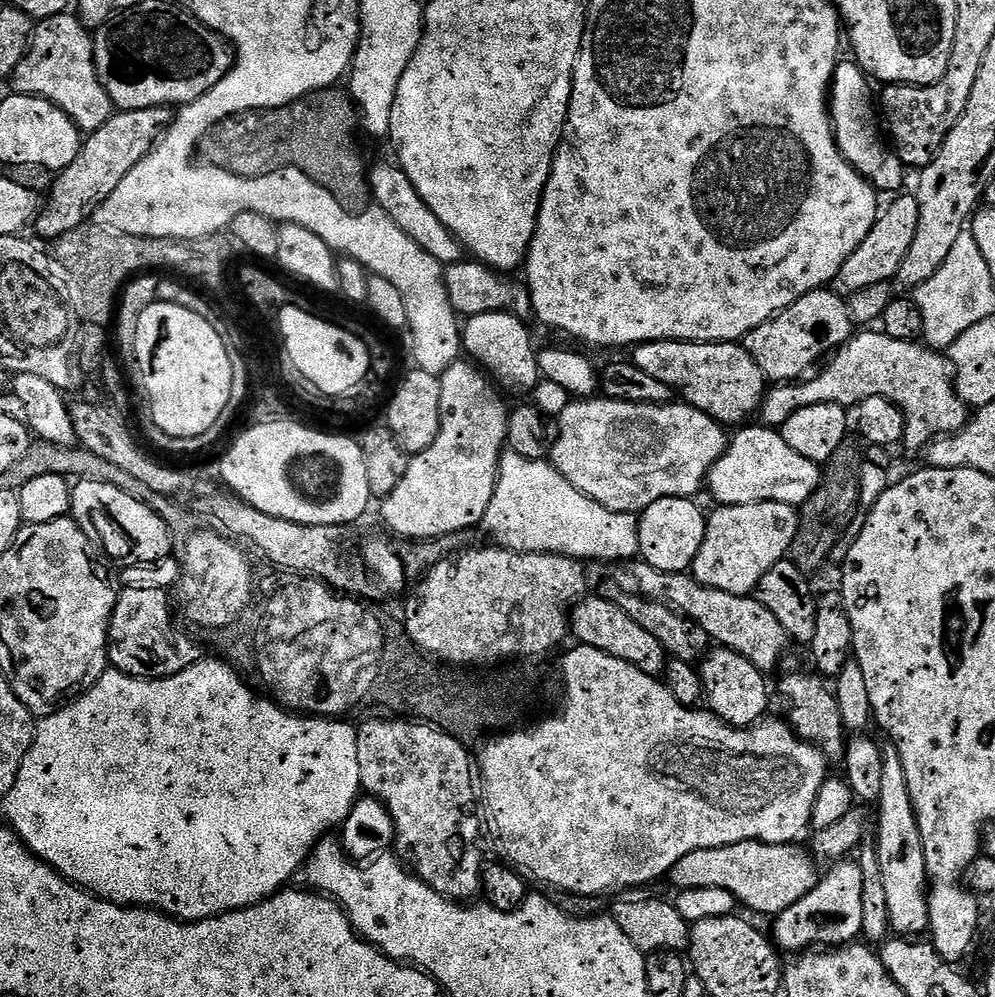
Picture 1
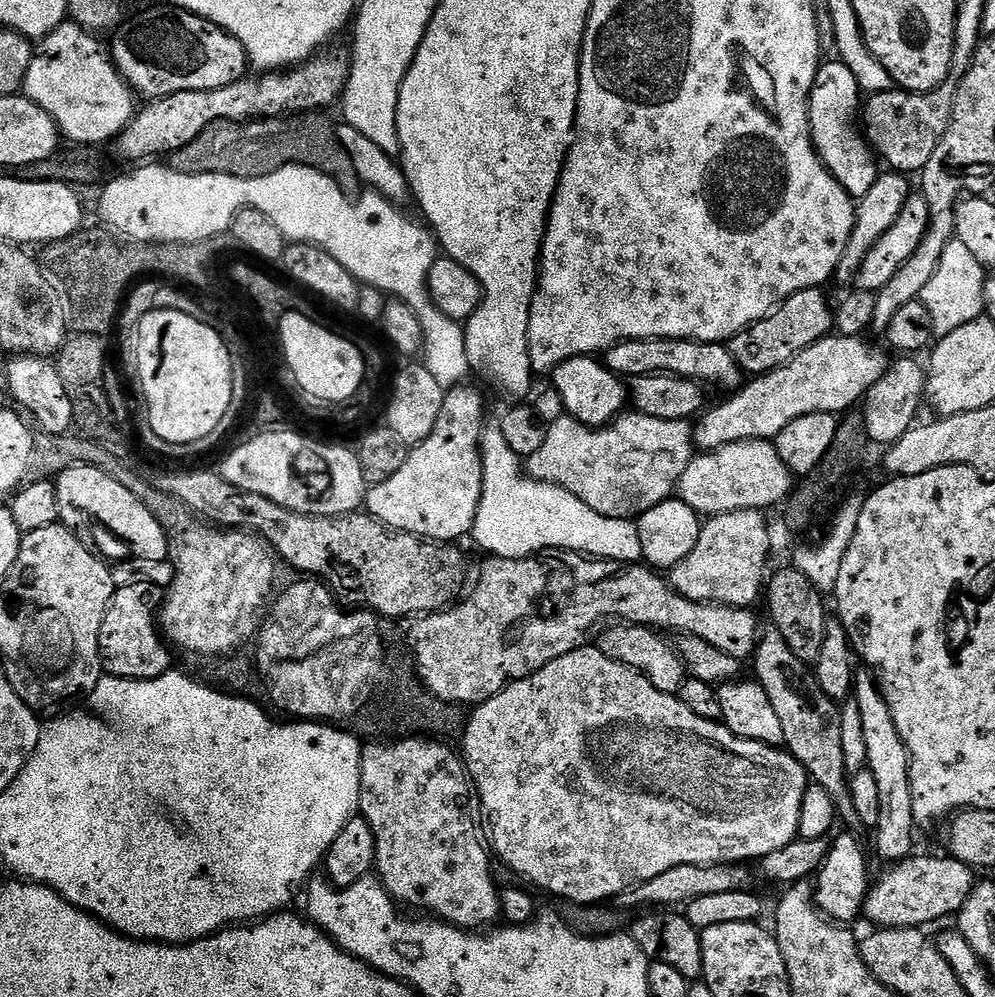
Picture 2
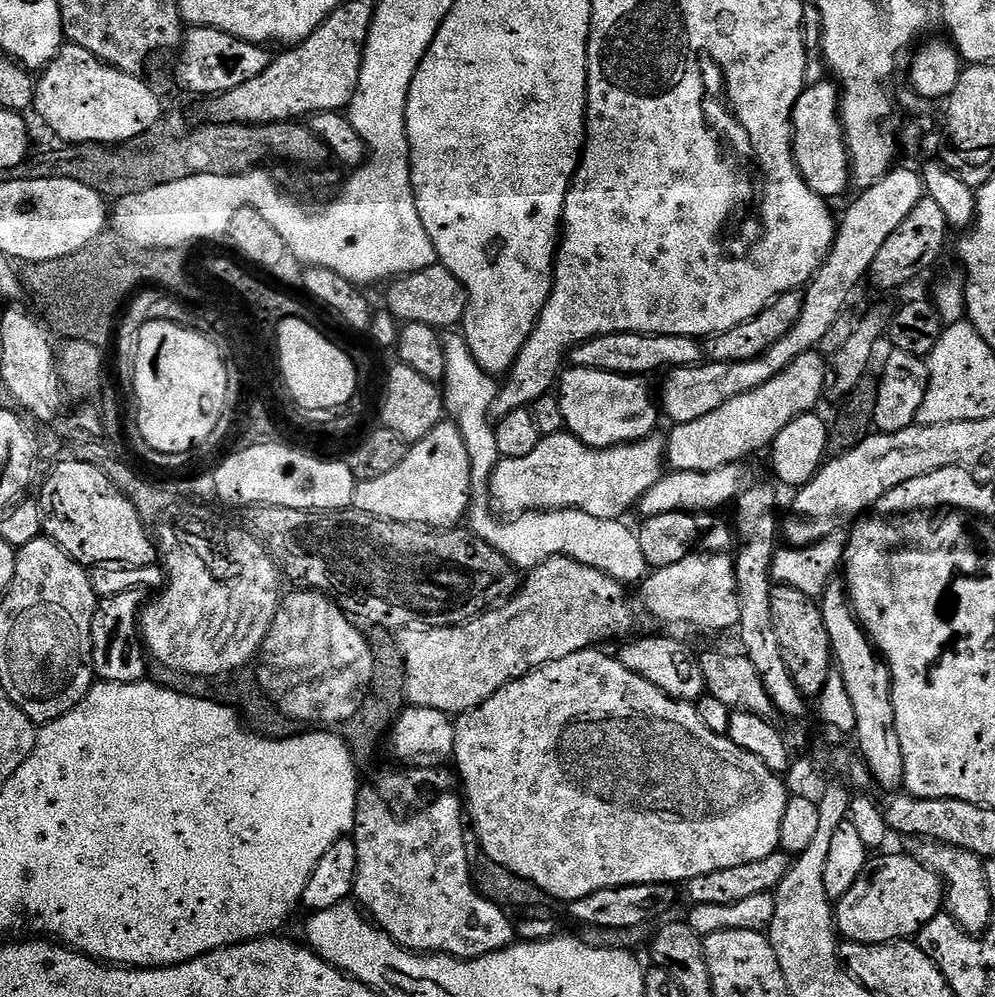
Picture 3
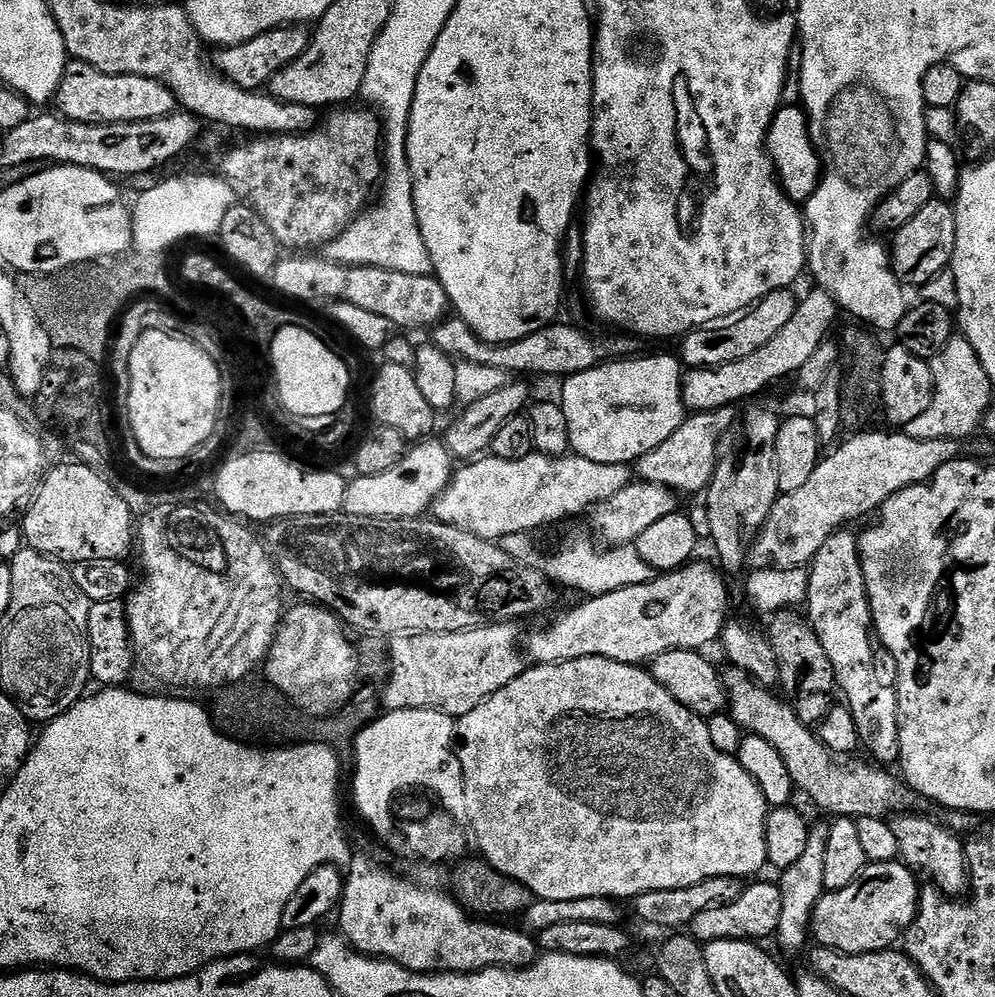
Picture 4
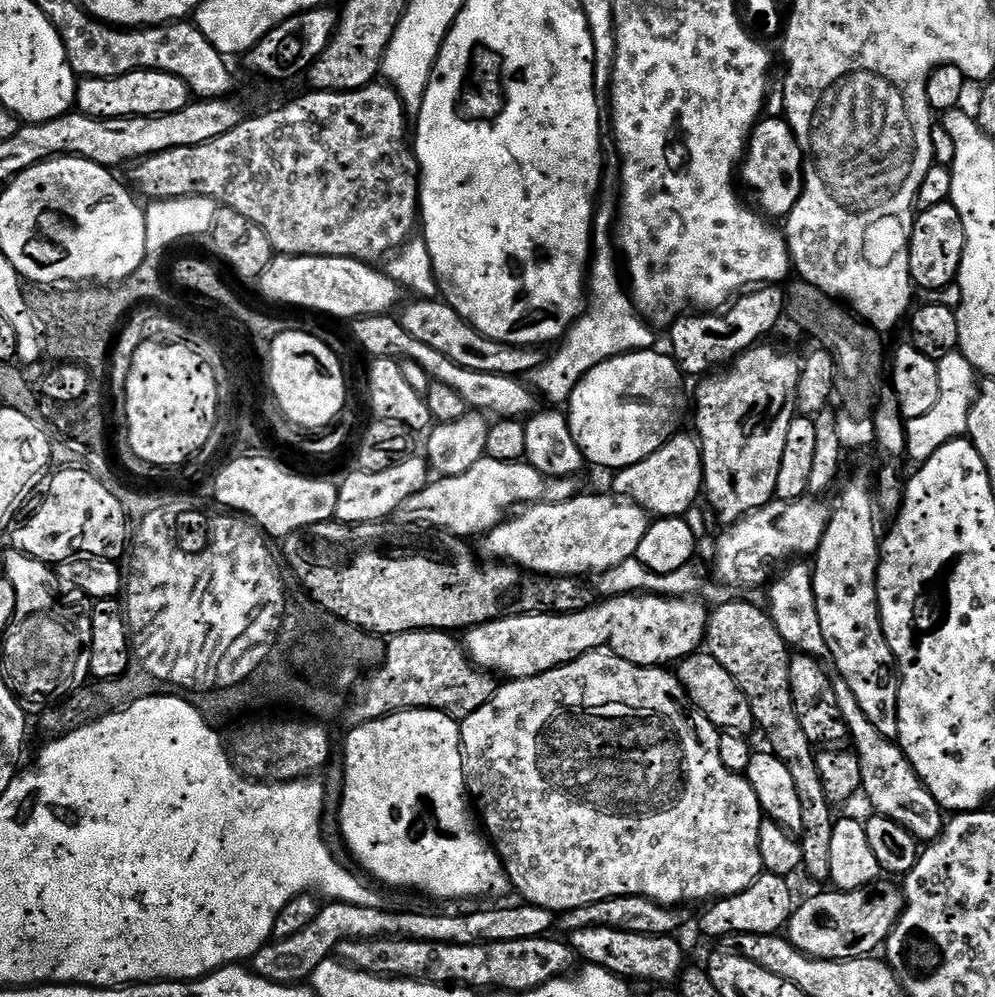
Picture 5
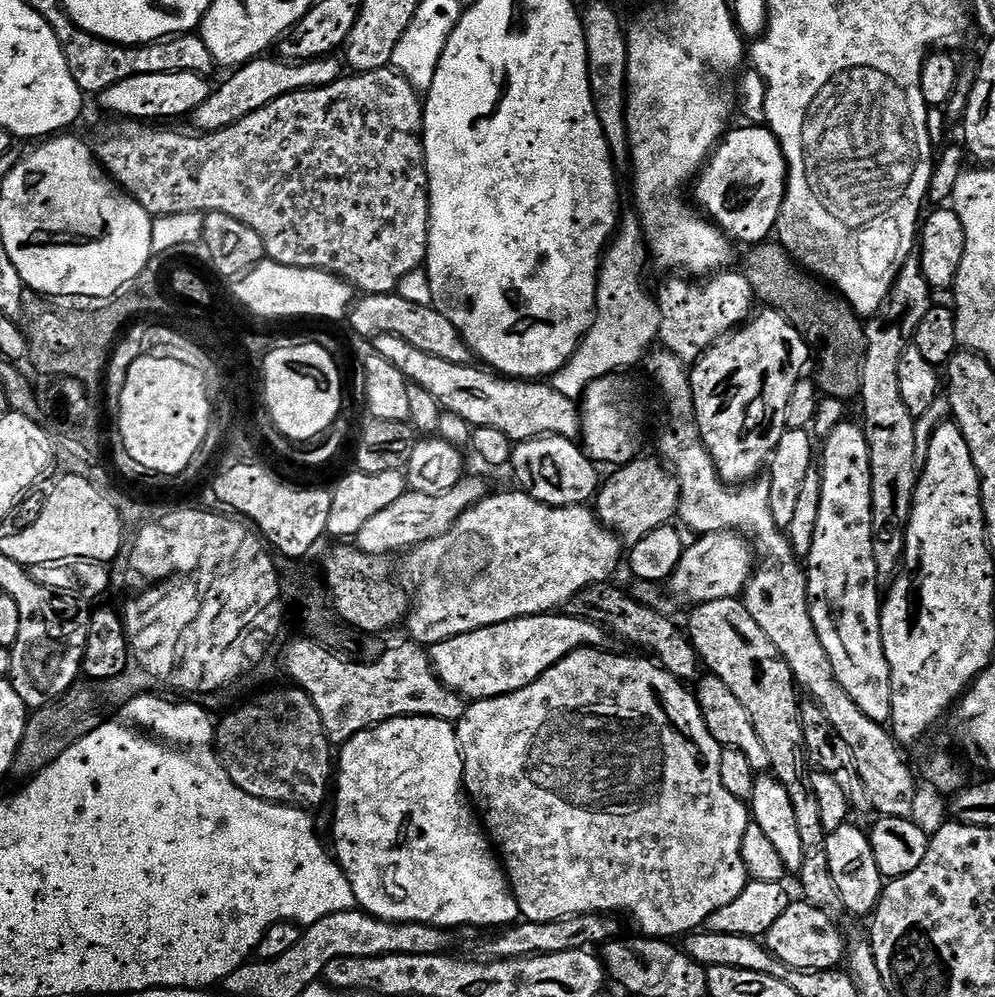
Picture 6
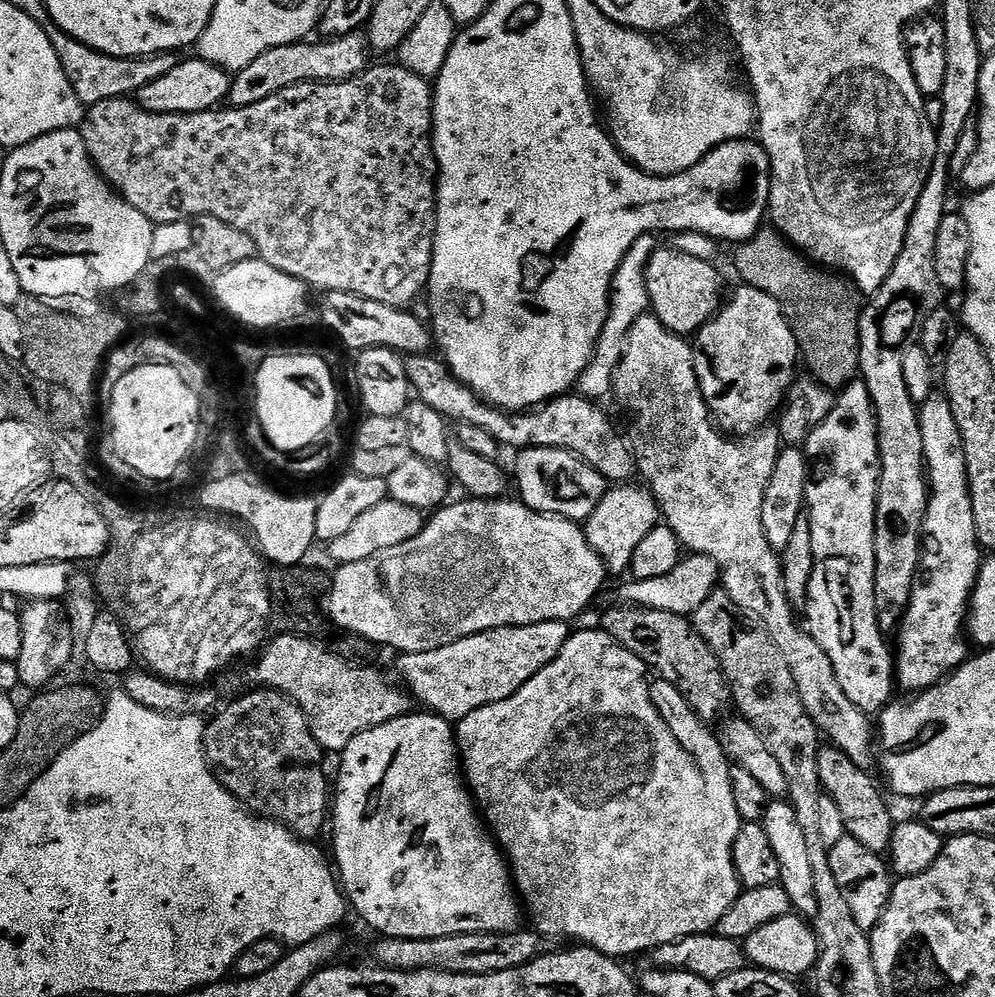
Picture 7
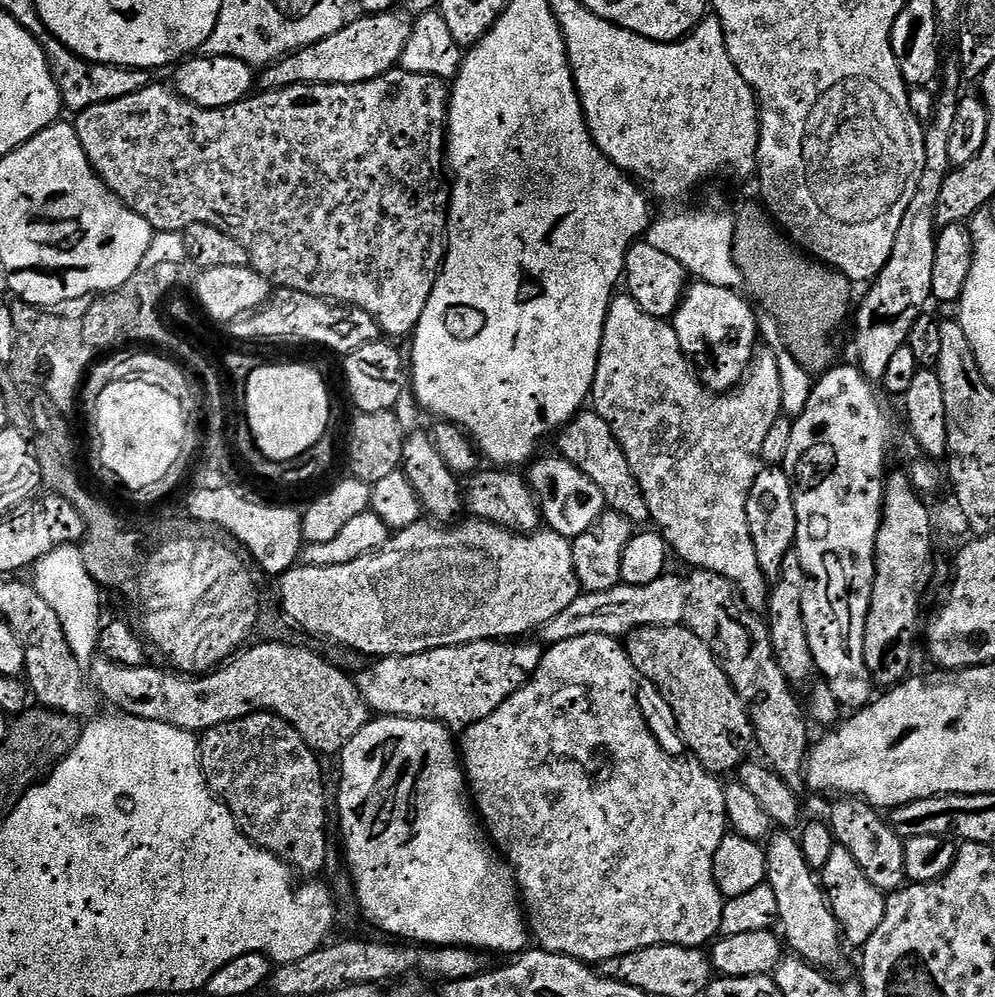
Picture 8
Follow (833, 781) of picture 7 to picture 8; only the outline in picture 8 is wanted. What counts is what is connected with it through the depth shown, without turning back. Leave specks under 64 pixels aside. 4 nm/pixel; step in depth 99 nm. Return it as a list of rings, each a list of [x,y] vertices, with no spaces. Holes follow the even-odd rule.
[[[840,798],[832,808],[832,833],[836,836],[836,843],[841,848],[850,850],[854,862],[862,866],[862,874],[878,886],[885,894],[899,892],[905,887],[908,875],[906,874],[906,850],[904,837],[892,829],[891,823],[884,820],[879,811],[873,808],[867,800],[859,798]]]

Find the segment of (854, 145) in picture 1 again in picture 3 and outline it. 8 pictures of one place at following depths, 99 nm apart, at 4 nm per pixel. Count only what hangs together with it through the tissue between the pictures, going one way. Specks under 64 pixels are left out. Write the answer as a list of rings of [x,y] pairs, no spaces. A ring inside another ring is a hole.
[[[831,79],[821,84],[805,87],[804,93],[798,98],[792,115],[792,153],[796,159],[798,170],[804,181],[812,190],[825,198],[840,196],[847,190],[852,180],[852,166],[847,144],[844,142],[844,125],[840,123],[841,89]]]

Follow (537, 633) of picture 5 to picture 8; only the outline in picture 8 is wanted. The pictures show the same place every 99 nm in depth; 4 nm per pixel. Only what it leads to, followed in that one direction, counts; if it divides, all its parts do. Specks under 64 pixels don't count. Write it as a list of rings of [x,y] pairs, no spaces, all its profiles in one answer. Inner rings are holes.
[[[479,640],[458,646],[446,646],[413,656],[386,656],[369,663],[368,669],[355,677],[360,697],[369,709],[381,717],[404,716],[407,720],[438,720],[449,729],[463,730],[474,722],[494,714],[538,670],[542,648],[539,643]]]

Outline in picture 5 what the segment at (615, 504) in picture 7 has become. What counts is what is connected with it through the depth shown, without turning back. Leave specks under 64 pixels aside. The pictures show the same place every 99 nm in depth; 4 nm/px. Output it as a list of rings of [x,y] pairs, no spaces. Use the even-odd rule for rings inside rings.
[[[677,434],[667,440],[650,458],[642,458],[642,462],[634,462],[634,466],[626,466],[615,473],[617,497],[630,500],[643,508],[645,513],[656,518],[665,516],[687,517],[692,503],[701,499],[704,486],[704,463],[700,457],[701,450],[695,435]]]

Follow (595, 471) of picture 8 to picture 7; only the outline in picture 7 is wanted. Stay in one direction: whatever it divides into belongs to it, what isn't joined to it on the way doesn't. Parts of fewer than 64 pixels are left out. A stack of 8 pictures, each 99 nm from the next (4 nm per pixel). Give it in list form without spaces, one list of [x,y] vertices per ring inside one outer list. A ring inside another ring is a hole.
[[[404,356],[404,365],[413,393],[419,400],[426,402],[426,406],[438,410],[440,416],[452,422],[482,426],[482,430],[490,430],[490,434],[494,434],[501,446],[508,447],[509,444],[512,450],[557,448],[573,452],[579,460],[584,460],[591,468],[598,470],[598,474],[602,474],[605,481],[613,485],[627,484],[637,475],[636,458],[632,455],[629,441],[612,425],[611,418],[599,408],[601,405],[597,401],[579,394],[565,394],[552,397],[539,405],[538,410],[525,410],[511,416],[503,408],[484,403],[449,372],[443,359],[433,356]]]

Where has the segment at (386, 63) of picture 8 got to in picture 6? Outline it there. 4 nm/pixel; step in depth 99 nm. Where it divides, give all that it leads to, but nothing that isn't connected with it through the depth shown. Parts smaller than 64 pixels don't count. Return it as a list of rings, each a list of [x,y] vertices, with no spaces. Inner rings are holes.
[[[335,55],[325,56],[322,60],[307,60],[301,64],[290,64],[279,58],[257,58],[241,64],[231,73],[232,76],[221,88],[213,87],[209,91],[206,102],[193,110],[190,123],[197,133],[217,132],[250,114],[254,110],[262,110],[270,106],[278,98],[291,92],[305,92],[308,88],[330,86],[335,80],[341,79],[341,61]]]

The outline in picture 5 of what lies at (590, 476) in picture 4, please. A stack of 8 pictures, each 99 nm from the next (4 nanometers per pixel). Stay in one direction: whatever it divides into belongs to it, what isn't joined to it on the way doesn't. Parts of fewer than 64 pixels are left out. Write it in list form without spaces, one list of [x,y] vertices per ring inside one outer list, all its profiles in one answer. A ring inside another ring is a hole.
[[[485,458],[474,462],[466,474],[433,479],[400,507],[398,520],[405,526],[449,532],[457,538],[479,537],[499,526],[517,506],[543,501],[548,492],[544,484],[546,478],[527,462],[511,464]]]

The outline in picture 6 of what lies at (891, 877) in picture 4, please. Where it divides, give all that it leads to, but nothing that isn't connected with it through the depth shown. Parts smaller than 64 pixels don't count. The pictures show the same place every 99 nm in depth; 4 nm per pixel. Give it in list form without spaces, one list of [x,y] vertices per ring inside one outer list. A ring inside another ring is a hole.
[[[807,902],[789,903],[788,909],[778,917],[778,922],[762,937],[765,948],[772,951],[788,968],[797,968],[800,972],[831,972],[836,964],[845,959],[846,943],[840,928],[833,917],[822,909]]]

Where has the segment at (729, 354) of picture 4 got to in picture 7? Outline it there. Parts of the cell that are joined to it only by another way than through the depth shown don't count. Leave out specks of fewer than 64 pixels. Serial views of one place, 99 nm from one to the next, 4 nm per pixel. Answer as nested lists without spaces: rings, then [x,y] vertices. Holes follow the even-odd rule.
[[[674,246],[657,247],[646,266],[646,282],[651,315],[656,316],[668,332],[691,338],[707,320],[720,311],[725,295],[724,280],[716,266],[710,260],[690,258],[690,254],[682,254]]]

